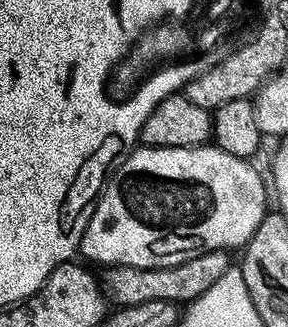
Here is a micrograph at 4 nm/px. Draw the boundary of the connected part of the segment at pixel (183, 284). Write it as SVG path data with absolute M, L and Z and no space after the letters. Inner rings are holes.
M220 250L204 253L183 264L173 265L171 268L140 269L139 267L111 265L104 270L103 289L108 300L117 307L151 303L152 301L188 303L219 281L220 276L231 267L229 257L230 254L226 250ZM157 279L161 279L161 286L157 285Z

